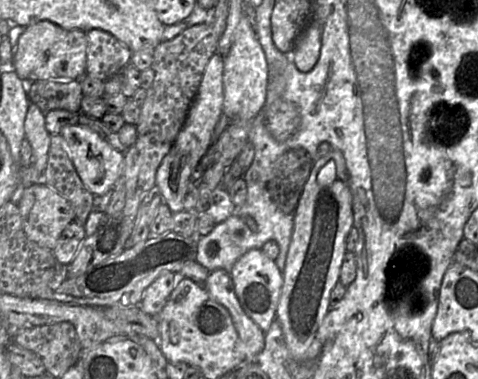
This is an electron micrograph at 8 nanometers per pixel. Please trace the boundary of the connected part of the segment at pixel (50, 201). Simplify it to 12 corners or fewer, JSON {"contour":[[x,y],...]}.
{"contour":[[41,183],[17,207],[26,238],[50,251],[75,217]]}

